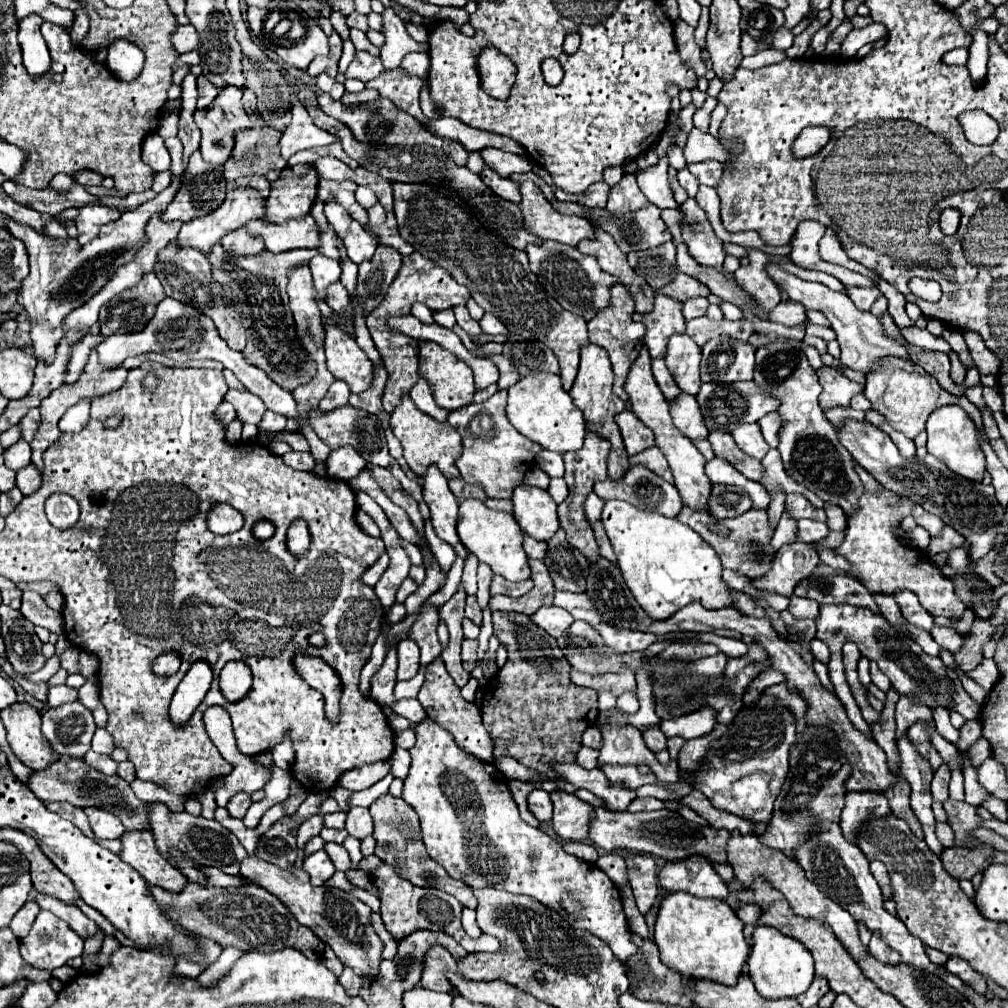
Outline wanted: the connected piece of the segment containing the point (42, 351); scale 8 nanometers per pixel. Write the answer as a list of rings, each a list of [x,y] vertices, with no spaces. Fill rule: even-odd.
[[[173,175],[171,185],[157,193],[153,199],[145,201],[141,209],[135,209],[133,213],[123,213],[121,219],[101,227],[99,235],[89,241],[87,245],[77,245],[75,239],[71,239],[67,245],[61,245],[53,241],[51,237],[45,237],[37,233],[35,229],[27,225],[17,225],[15,221],[7,219],[7,229],[13,237],[21,239],[29,253],[29,265],[31,273],[21,287],[19,303],[27,309],[31,317],[31,339],[33,339],[33,351],[39,359],[49,361],[53,359],[55,345],[61,339],[61,321],[79,305],[87,303],[93,295],[97,295],[105,283],[113,277],[113,273],[135,259],[137,251],[147,243],[145,227],[153,215],[159,215],[167,209],[167,205],[173,201],[177,189],[183,183],[183,175]]]

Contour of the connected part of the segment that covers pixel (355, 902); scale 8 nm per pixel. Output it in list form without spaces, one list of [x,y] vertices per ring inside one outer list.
[[[249,855],[241,861],[241,875],[249,877],[253,881],[261,881],[263,889],[267,889],[269,893],[279,897],[291,909],[295,919],[301,925],[313,929],[313,933],[317,937],[321,937],[321,941],[325,941],[345,965],[351,965],[355,969],[355,973],[367,975],[371,979],[377,977],[383,943],[379,941],[379,937],[375,935],[375,931],[369,923],[371,909],[363,901],[359,901],[353,893],[333,889],[327,885],[313,887],[309,881],[309,873],[305,869],[299,869],[295,865],[281,869],[281,867],[267,863],[255,855]]]

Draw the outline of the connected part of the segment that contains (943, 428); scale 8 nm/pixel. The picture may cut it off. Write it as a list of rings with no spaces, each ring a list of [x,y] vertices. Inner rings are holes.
[[[947,405],[941,409],[935,409],[927,419],[927,451],[935,455],[939,461],[943,461],[953,473],[971,479],[971,481],[983,481],[985,473],[985,455],[977,441],[977,431],[969,415],[959,405]]]

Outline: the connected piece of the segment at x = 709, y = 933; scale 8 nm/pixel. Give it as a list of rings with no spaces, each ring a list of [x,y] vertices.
[[[671,893],[661,901],[653,941],[659,947],[661,963],[691,981],[707,979],[721,985],[735,985],[749,957],[743,925],[733,909],[725,901],[697,899],[687,893]]]

